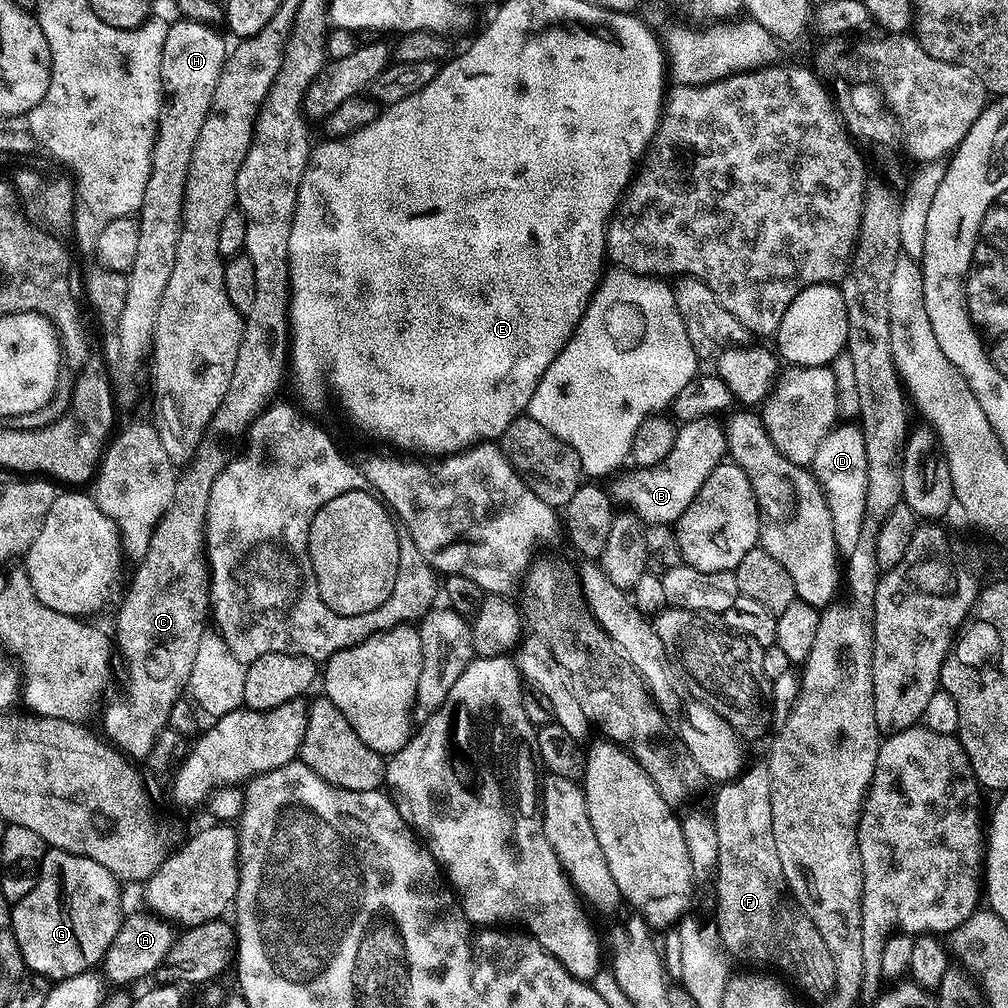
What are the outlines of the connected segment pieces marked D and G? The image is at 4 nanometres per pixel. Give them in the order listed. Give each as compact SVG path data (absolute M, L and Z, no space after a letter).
M837 423L835 428L831 428L822 438L822 446L818 446L818 454L814 454L810 471L822 486L826 502L830 506L830 518L834 522L834 540L839 546L841 553L847 554L858 546L858 538L862 538L862 522L866 514L866 442L864 441L864 431L859 423L844 424Z
M48 848L34 890L11 905L10 931L18 942L25 969L45 976L48 982L74 978L95 969L120 933L119 887L106 866L98 866L98 862L85 856Z

